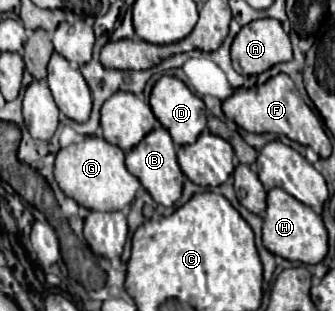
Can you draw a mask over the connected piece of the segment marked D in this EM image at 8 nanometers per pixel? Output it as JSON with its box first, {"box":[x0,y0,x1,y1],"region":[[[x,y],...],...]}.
{"box":[150,76,206,146],"region":[[[162,76],[154,84],[152,94],[150,94],[150,106],[152,106],[156,120],[170,132],[174,144],[178,144],[178,146],[196,142],[198,134],[206,128],[206,106],[204,106],[204,102],[196,94],[192,94],[182,80],[174,78],[174,76]]]}

